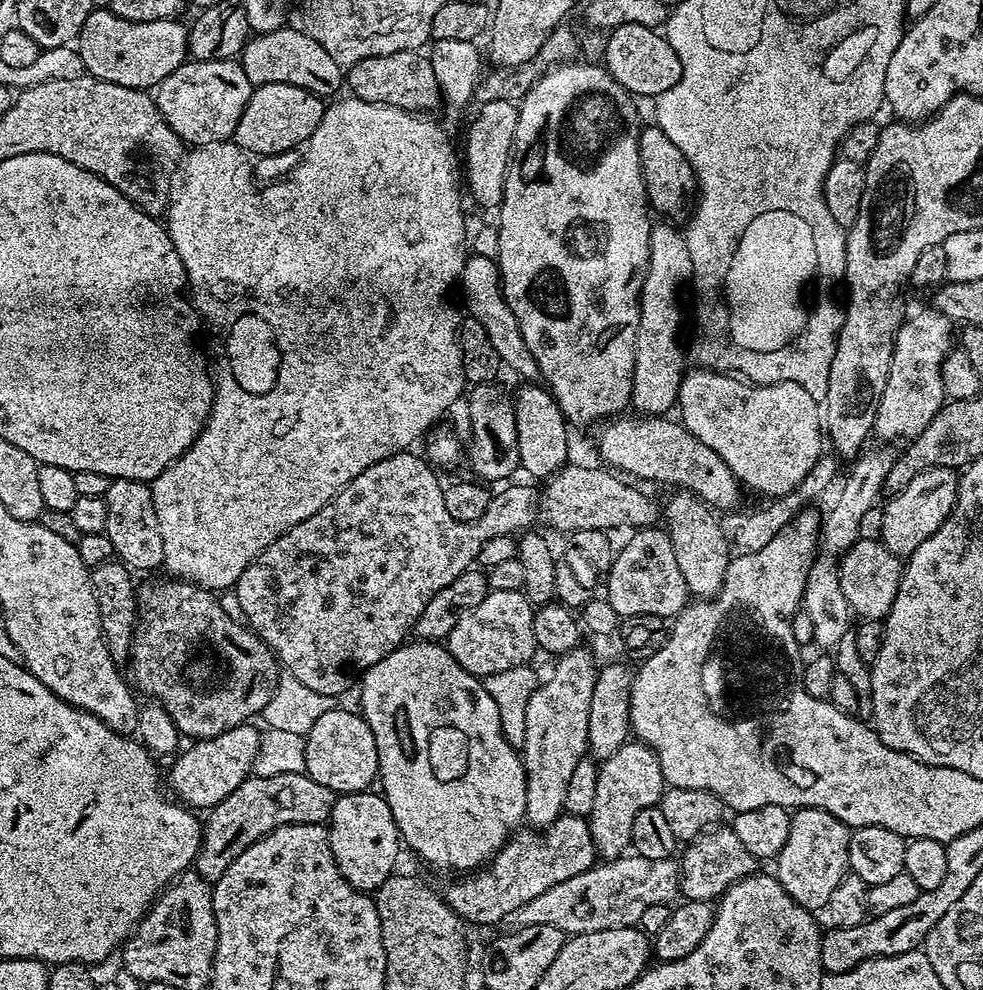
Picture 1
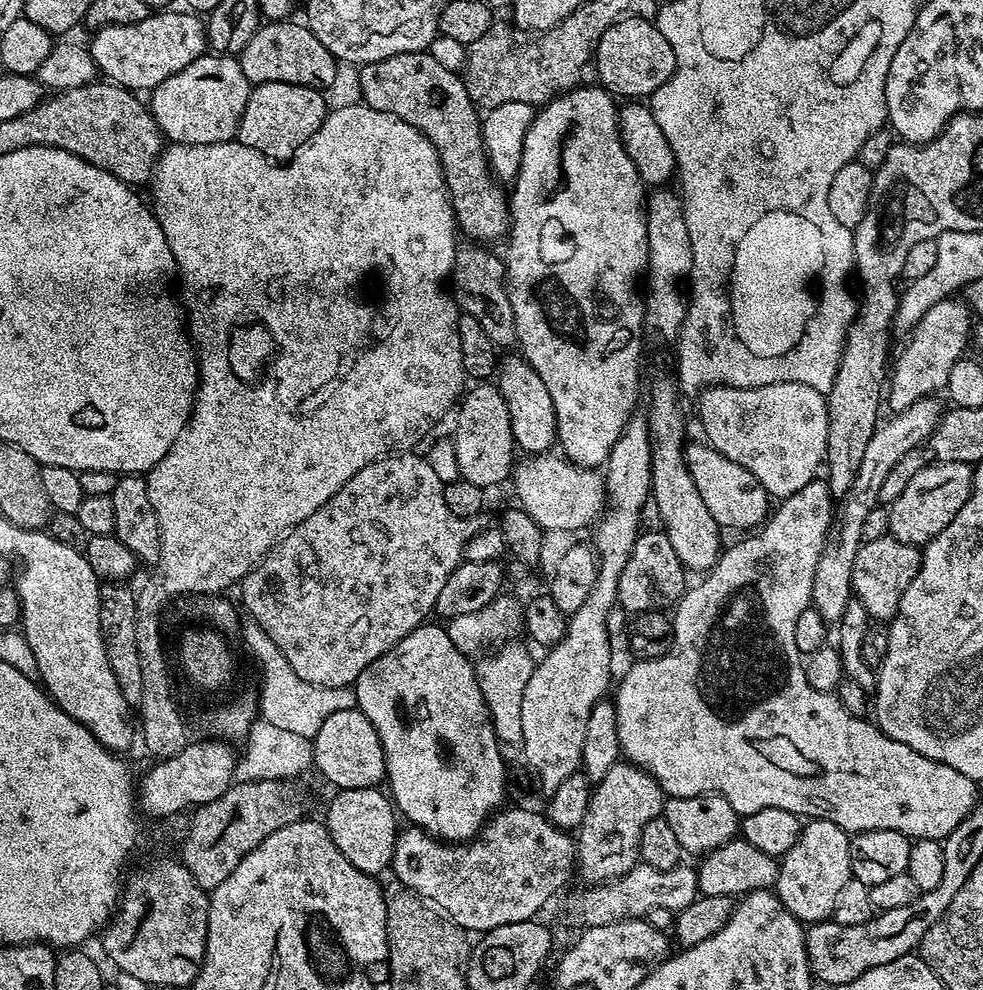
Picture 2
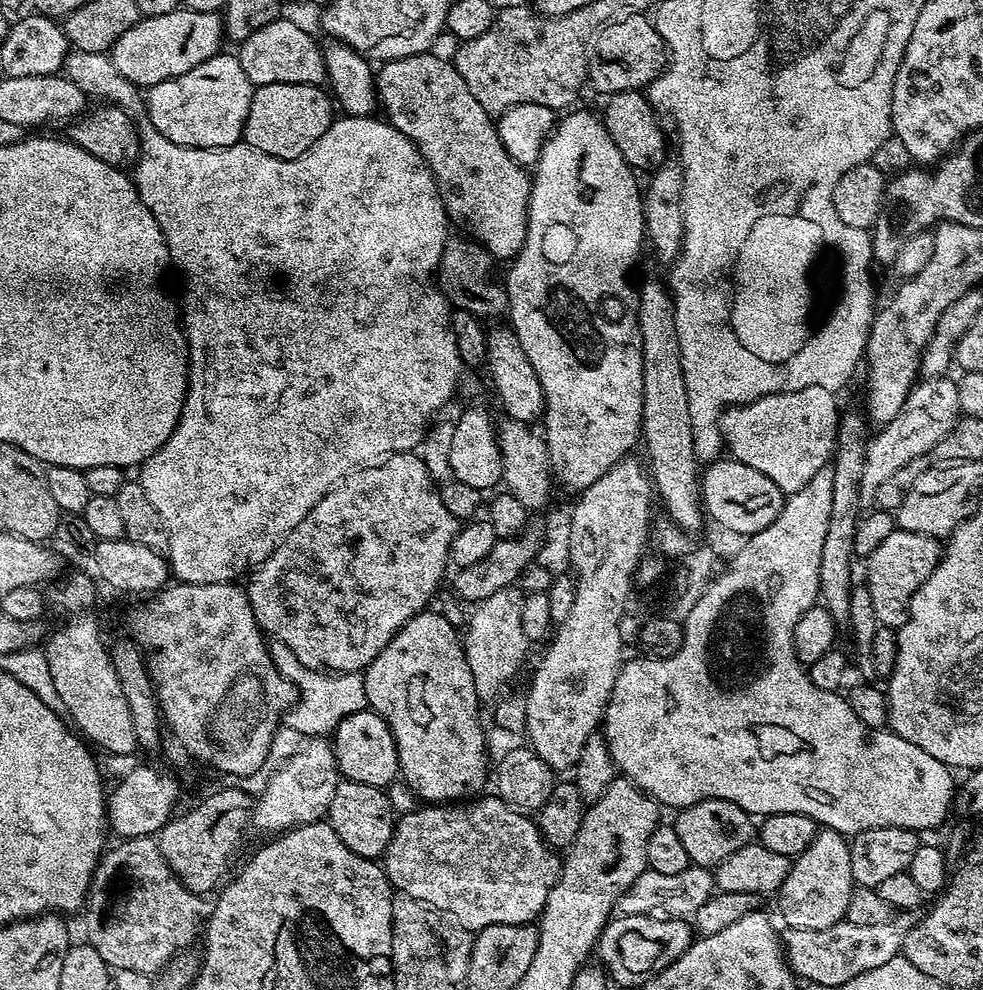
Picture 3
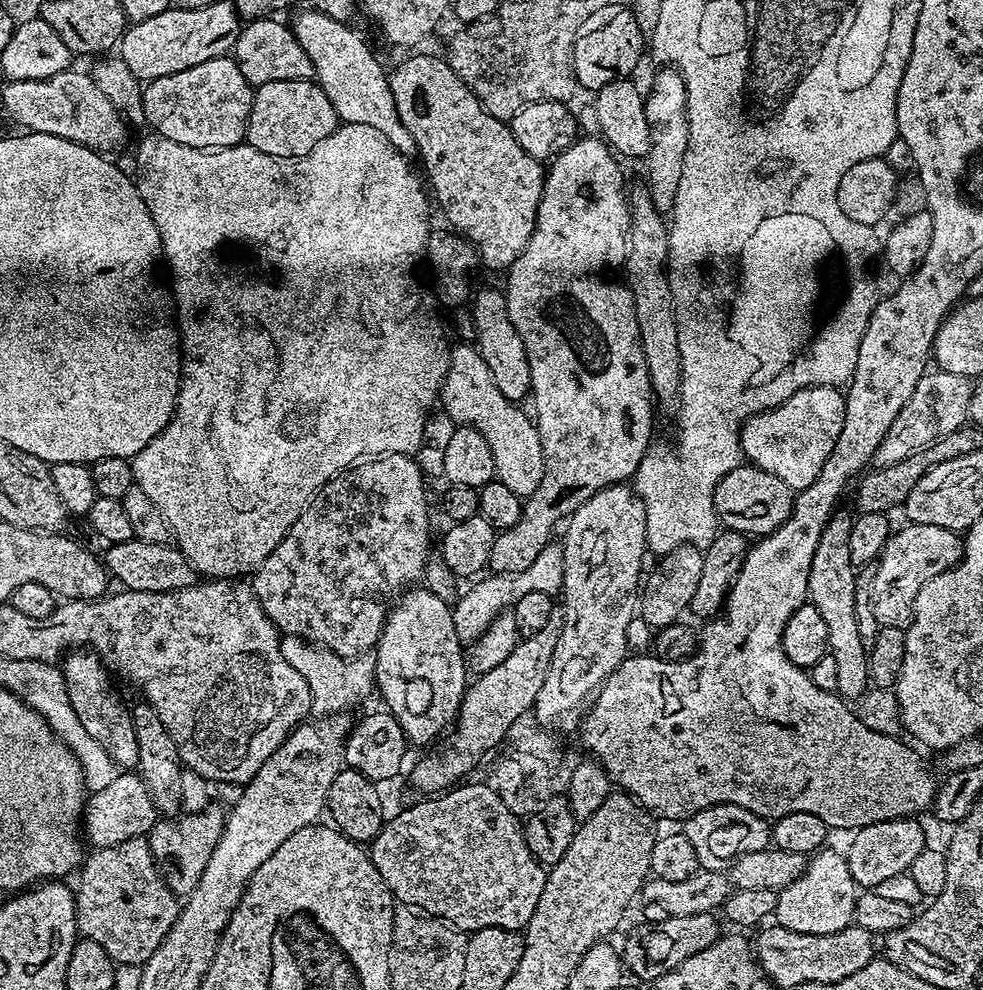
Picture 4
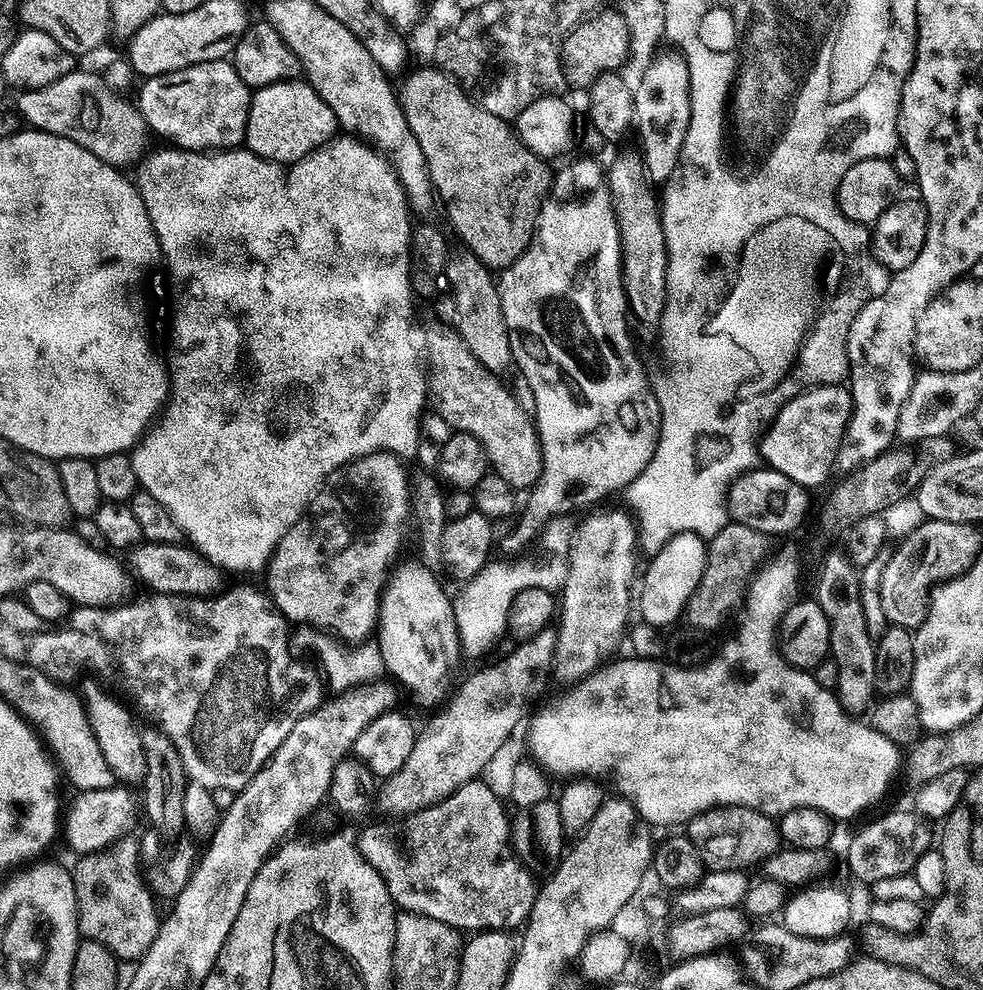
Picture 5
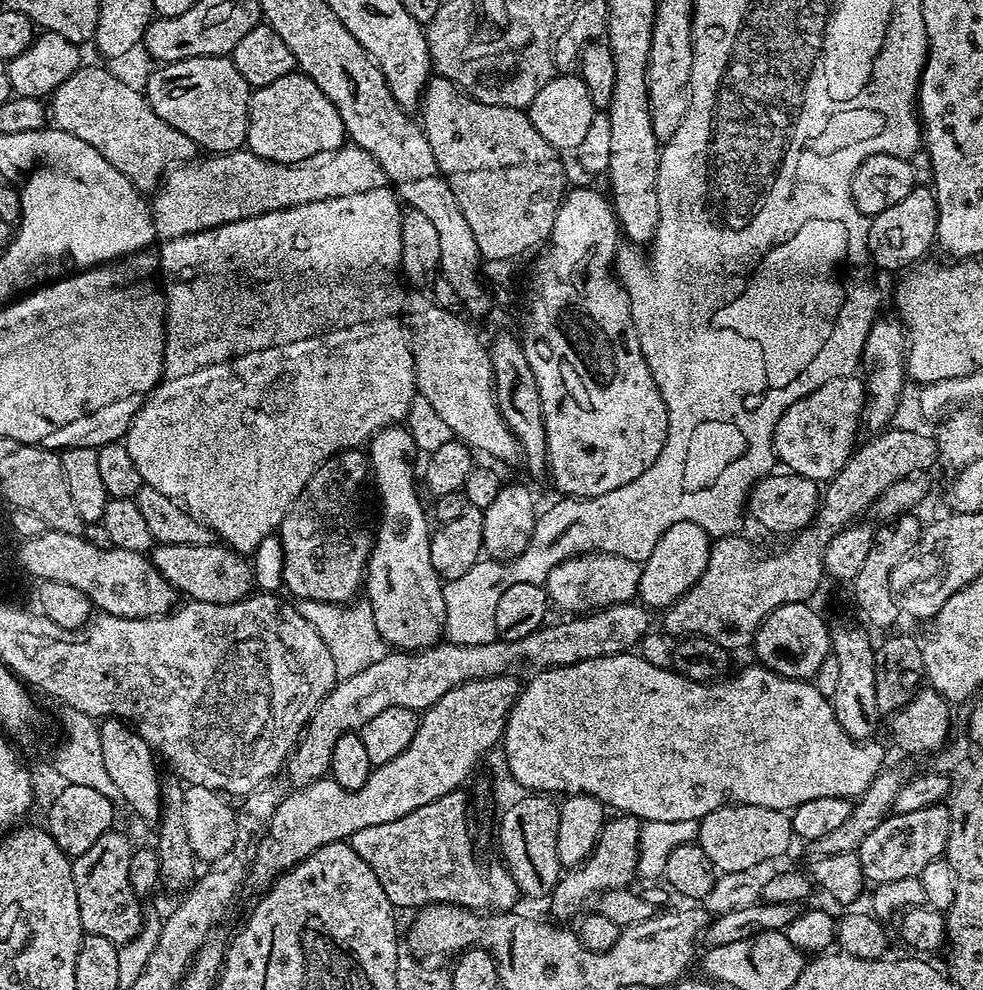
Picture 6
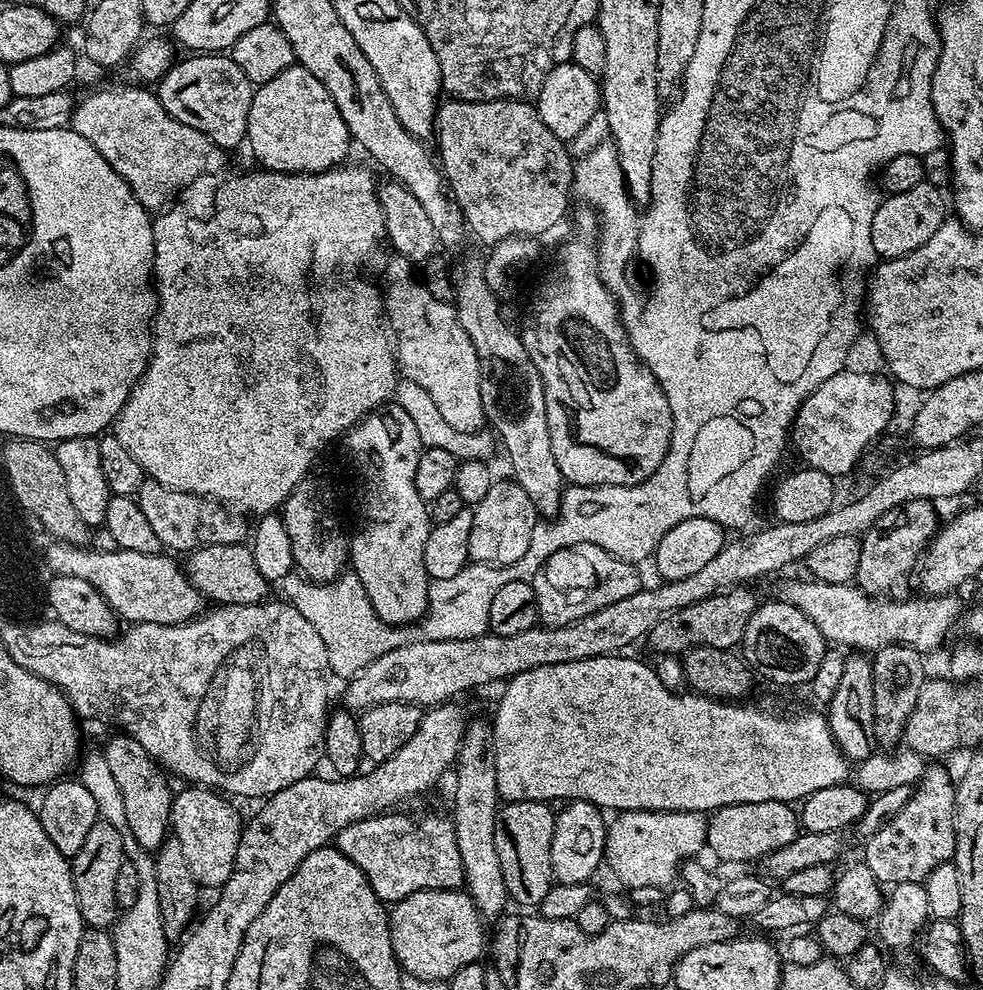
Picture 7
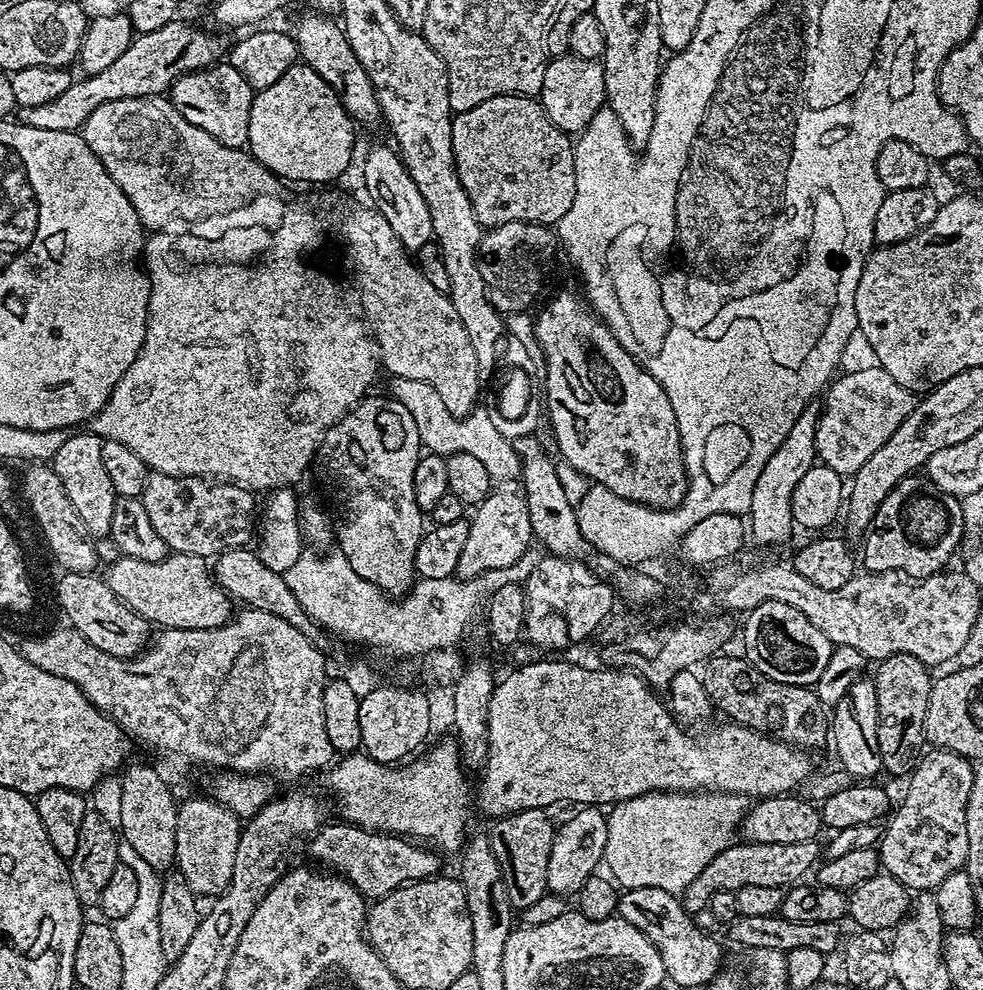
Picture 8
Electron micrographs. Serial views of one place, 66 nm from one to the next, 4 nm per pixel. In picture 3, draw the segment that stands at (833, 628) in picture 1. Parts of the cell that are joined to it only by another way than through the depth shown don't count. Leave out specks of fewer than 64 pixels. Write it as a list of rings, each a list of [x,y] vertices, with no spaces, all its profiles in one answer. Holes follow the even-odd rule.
[[[947,375],[929,376],[921,379],[908,393],[902,410],[889,424],[883,425],[876,437],[867,441],[864,450],[864,465],[862,466],[862,482],[860,483],[861,505],[868,506],[876,499],[878,486],[894,474],[906,462],[914,462],[922,454],[926,454],[951,428],[957,427],[962,413],[958,402],[957,381],[948,380]]]

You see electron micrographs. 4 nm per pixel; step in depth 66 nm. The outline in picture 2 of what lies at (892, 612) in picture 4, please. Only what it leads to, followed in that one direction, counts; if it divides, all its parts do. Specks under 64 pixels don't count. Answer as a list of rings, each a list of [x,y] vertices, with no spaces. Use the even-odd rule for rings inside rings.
[[[890,534],[861,543],[854,558],[852,591],[873,621],[890,622],[895,618],[902,594],[906,594],[906,586],[910,586],[910,582],[914,582],[914,574],[918,574],[921,559],[922,552],[917,545],[898,542]]]

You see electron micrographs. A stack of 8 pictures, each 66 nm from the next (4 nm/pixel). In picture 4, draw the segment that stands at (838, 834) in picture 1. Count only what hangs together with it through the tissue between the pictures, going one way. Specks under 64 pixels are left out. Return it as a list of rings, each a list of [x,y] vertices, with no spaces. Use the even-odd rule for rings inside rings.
[[[823,848],[813,853],[802,875],[778,892],[774,918],[779,927],[795,933],[828,934],[853,923],[858,886],[853,882],[847,857],[841,851],[838,853],[830,849]]]

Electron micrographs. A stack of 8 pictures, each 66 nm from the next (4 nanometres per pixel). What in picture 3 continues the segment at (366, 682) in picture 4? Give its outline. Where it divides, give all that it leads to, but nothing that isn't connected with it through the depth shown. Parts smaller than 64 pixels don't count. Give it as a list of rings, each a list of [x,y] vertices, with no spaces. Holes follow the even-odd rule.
[[[271,639],[266,646],[272,664],[298,690],[298,701],[284,714],[283,723],[306,738],[322,738],[335,731],[344,717],[365,711],[368,705],[365,682],[361,672],[331,673],[302,666],[288,646]]]

